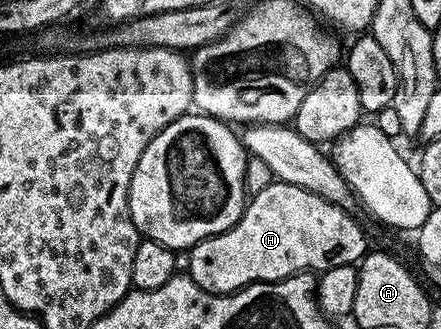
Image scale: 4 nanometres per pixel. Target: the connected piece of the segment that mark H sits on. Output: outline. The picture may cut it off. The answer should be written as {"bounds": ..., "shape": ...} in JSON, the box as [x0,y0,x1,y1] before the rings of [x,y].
{"bounds":[186,182,369,294],"shape":[[[273,182],[248,199],[241,218],[232,228],[205,238],[189,249],[188,256],[191,257],[187,260],[186,271],[191,280],[197,282],[197,286],[201,286],[206,292],[230,294],[249,284],[284,280],[287,276],[296,276],[298,272],[318,274],[333,266],[358,265],[367,255],[369,245],[362,226],[351,215],[350,211],[330,204],[325,198],[309,190],[301,190],[301,186]]]}

